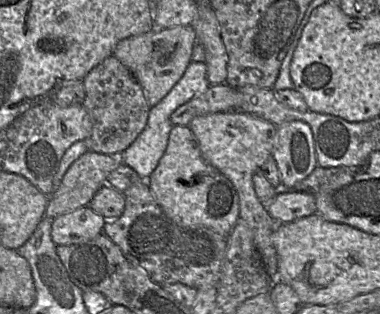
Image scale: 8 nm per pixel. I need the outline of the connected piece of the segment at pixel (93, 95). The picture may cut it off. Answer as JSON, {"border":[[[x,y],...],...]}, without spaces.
{"border":[[[114,55],[94,67],[83,82],[85,98],[82,105],[92,122],[91,135],[85,139],[88,150],[106,155],[120,155],[135,141],[148,121],[151,106],[142,86]]]}

